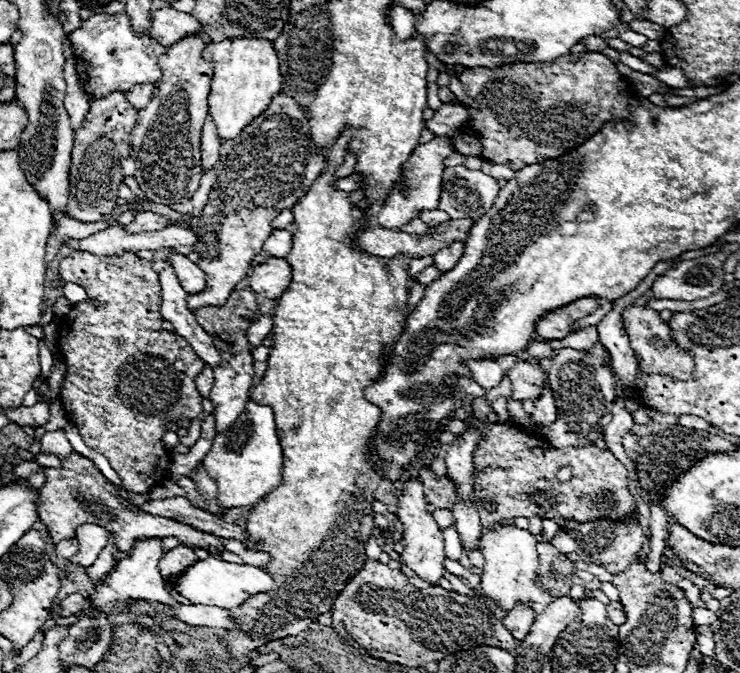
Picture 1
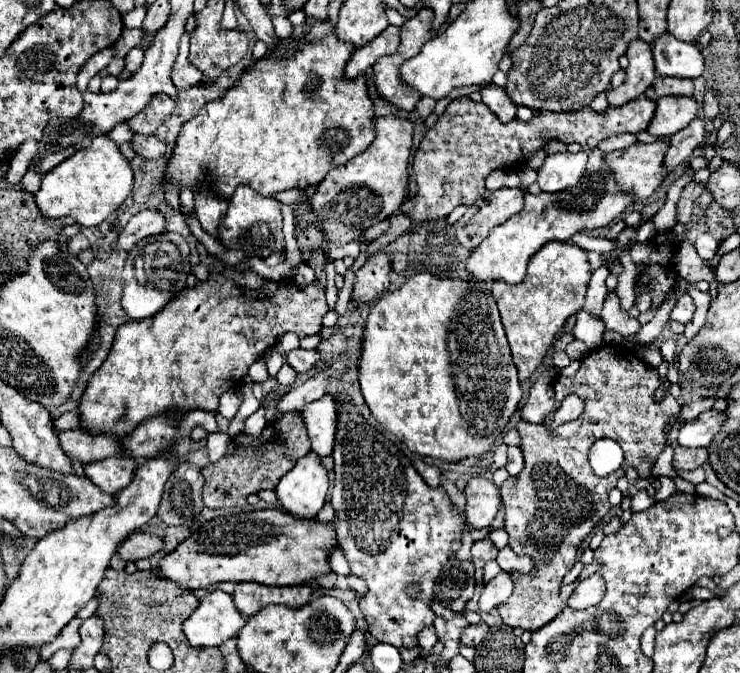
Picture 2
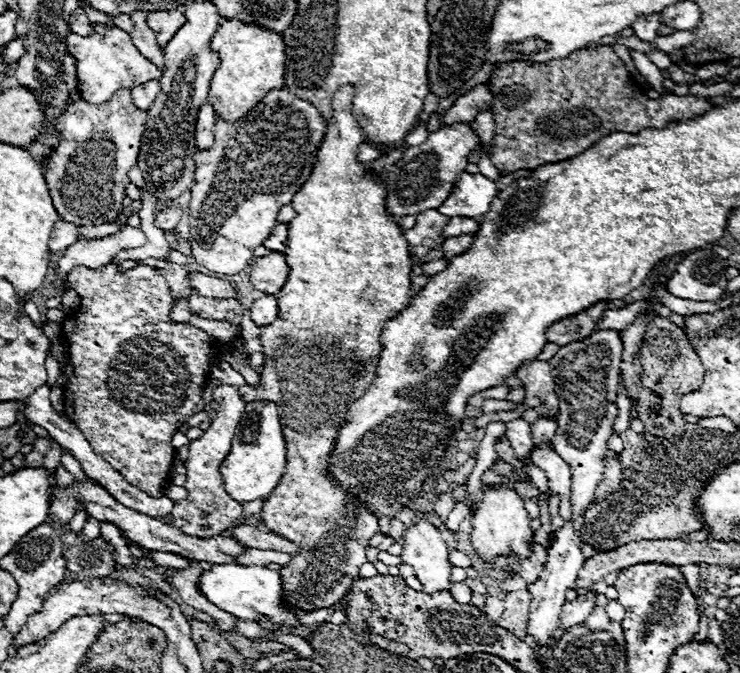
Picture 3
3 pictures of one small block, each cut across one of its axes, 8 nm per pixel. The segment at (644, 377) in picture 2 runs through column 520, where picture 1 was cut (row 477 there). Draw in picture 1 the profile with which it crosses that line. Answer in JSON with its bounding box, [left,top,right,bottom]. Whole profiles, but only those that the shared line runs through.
[420,418,638,532]

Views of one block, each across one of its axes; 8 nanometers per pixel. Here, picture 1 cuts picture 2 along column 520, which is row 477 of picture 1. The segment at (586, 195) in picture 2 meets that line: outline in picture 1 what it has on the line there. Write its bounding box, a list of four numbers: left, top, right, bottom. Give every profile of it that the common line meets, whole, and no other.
[202,402,282,508]

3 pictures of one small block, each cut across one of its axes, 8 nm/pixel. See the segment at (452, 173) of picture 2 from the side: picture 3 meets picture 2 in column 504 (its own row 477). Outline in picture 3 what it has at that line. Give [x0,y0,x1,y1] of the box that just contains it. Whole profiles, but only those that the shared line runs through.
[62,264,216,498]

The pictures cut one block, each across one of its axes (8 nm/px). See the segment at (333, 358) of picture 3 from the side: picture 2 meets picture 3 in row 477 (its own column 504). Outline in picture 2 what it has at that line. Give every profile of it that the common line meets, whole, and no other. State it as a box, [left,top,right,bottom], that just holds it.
[492,242,590,382]

